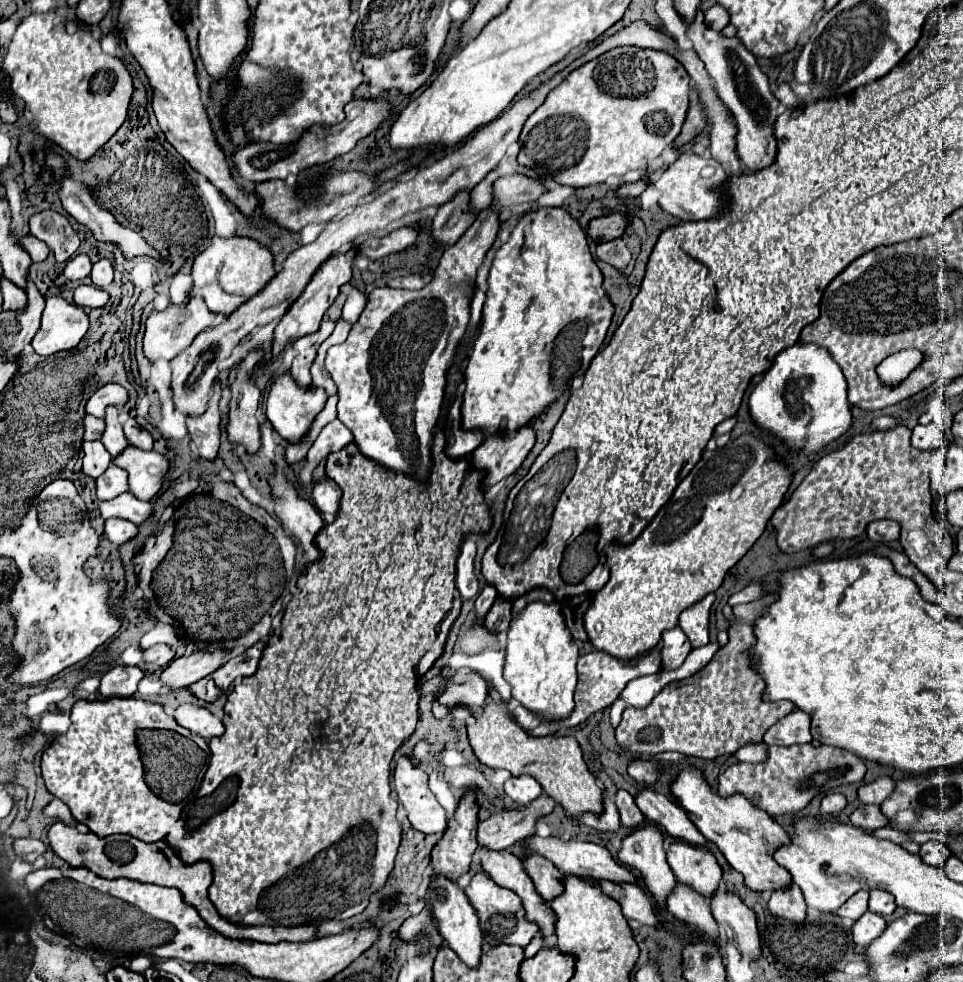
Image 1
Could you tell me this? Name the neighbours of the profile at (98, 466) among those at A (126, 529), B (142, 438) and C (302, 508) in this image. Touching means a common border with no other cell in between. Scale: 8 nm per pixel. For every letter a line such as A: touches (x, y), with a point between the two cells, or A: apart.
A: apart
B: apart
C: apart

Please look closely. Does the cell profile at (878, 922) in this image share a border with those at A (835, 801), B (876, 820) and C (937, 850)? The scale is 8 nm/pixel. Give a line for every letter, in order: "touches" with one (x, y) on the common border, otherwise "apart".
A: apart
B: apart
C: apart

